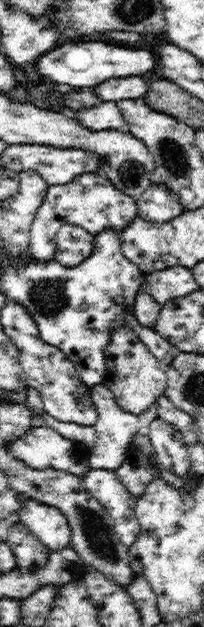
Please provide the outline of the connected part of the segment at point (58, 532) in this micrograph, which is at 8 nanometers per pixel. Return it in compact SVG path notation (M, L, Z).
M29 498L22 504L19 521L27 525L30 532L51 552L61 551L71 546L71 526L67 517L58 508Z

